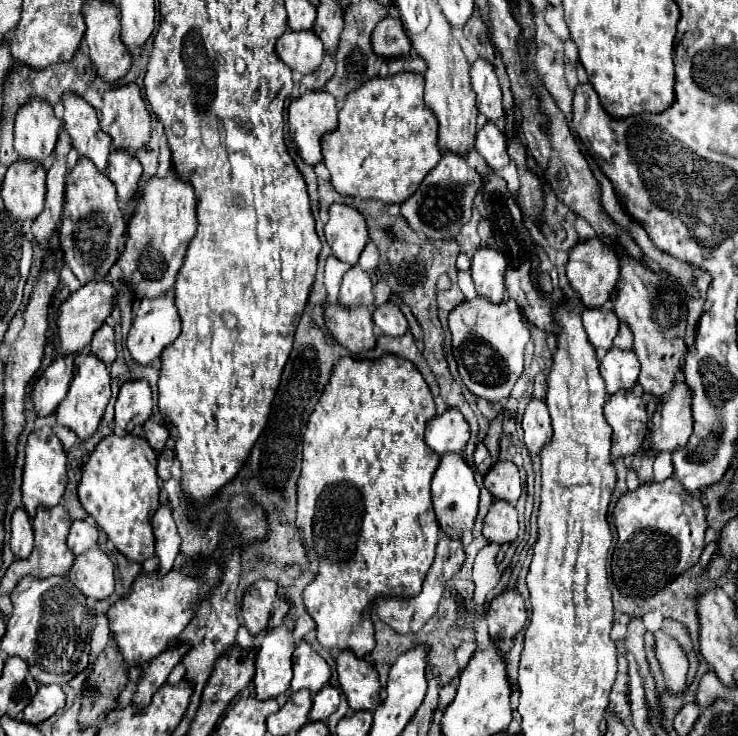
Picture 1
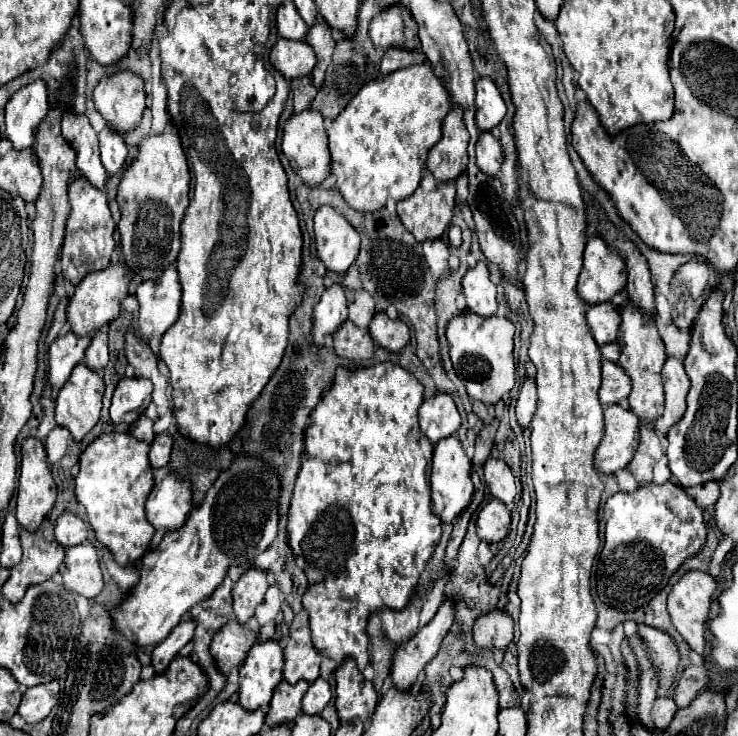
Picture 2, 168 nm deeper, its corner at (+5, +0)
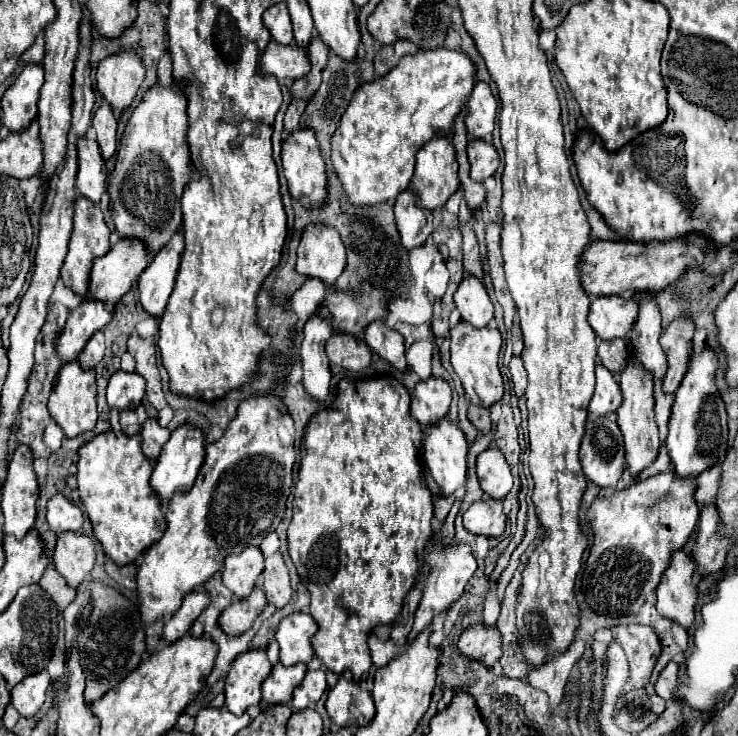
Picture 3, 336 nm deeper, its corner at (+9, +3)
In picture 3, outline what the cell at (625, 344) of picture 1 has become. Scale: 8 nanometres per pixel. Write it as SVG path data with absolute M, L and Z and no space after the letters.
M616 338L610 342L602 342L598 346L598 358L604 368L608 368L612 374L618 374L626 368L630 360L630 350L628 350L628 340L626 338Z

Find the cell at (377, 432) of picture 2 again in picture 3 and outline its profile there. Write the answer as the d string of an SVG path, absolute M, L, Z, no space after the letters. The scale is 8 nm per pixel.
M381 375L372 378L372 380L370 378L359 380L342 378L340 384L338 384L338 392L336 392L334 402L326 410L320 410L312 418L312 424L306 428L306 434L304 434L304 452L306 452L306 456L302 456L302 464L300 464L300 472L298 472L298 484L296 484L296 490L294 490L294 514L292 514L292 522L288 526L288 552L290 552L290 558L296 566L296 570L298 570L298 576L302 580L302 584L308 588L308 592L312 596L310 614L318 622L318 632L312 638L312 648L314 648L316 656L334 674L352 672L354 682L360 682L360 678L364 674L368 674L368 670L372 666L370 650L368 650L368 642L366 642L370 632L378 624L392 624L396 620L396 616L402 612L404 598L414 588L414 584L418 580L420 566L422 566L422 560L424 560L424 548L432 538L430 520L432 520L434 504L432 504L432 494L426 488L426 482L424 482L424 476L422 476L420 448L422 448L422 428L410 414L410 394L392 376Z

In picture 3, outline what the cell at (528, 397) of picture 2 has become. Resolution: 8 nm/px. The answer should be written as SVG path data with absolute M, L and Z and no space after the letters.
M514 356L508 364L510 372L512 372L512 384L514 384L514 392L516 396L522 396L526 392L526 384L528 384L528 378L526 378L526 370L524 370L524 364L522 364L522 358L520 356Z

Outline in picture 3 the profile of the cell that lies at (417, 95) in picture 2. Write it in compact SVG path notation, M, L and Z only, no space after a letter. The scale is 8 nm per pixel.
M426 50L404 56L394 70L380 80L362 84L354 92L350 108L342 116L342 124L332 140L332 166L344 184L344 190L352 204L380 204L392 202L410 184L416 166L416 152L432 138L448 136L454 128L456 116L462 112L468 94L474 88L476 66L468 54L460 50Z

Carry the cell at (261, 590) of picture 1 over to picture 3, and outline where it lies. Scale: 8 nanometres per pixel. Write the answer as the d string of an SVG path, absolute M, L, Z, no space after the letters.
M244 548L240 554L230 554L224 560L224 586L240 600L254 590L258 576L264 572L264 556L260 548Z

